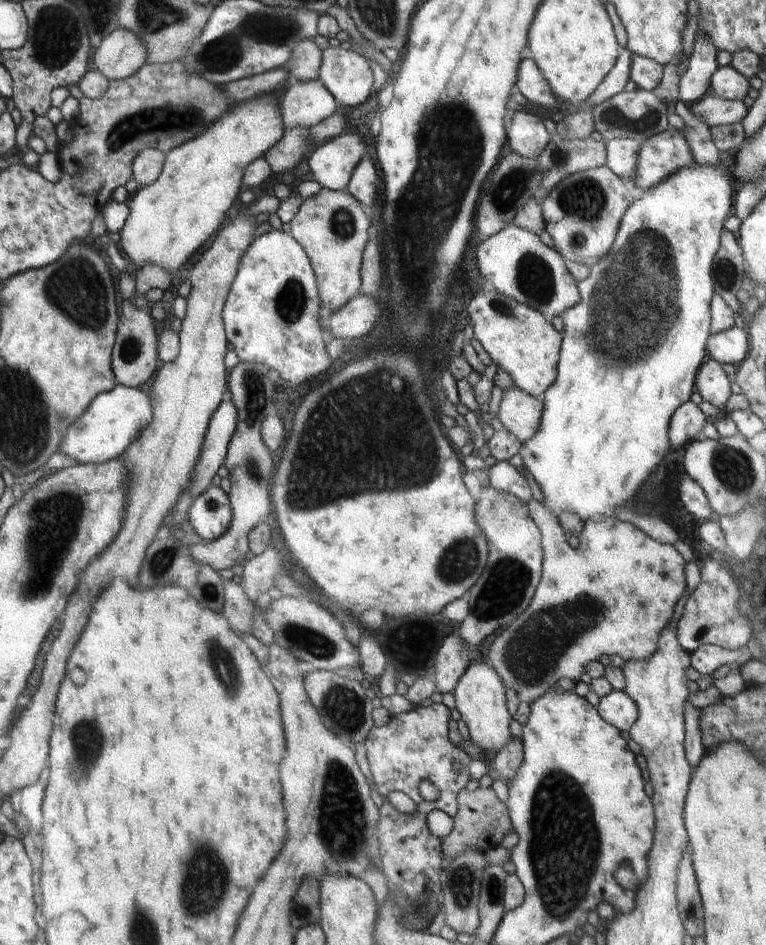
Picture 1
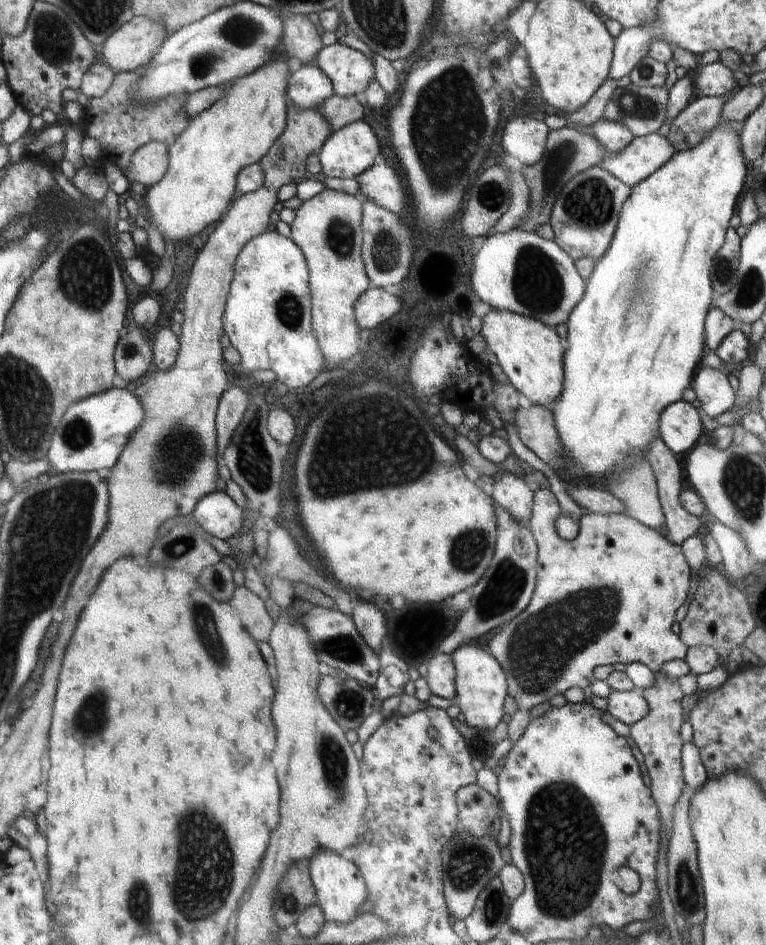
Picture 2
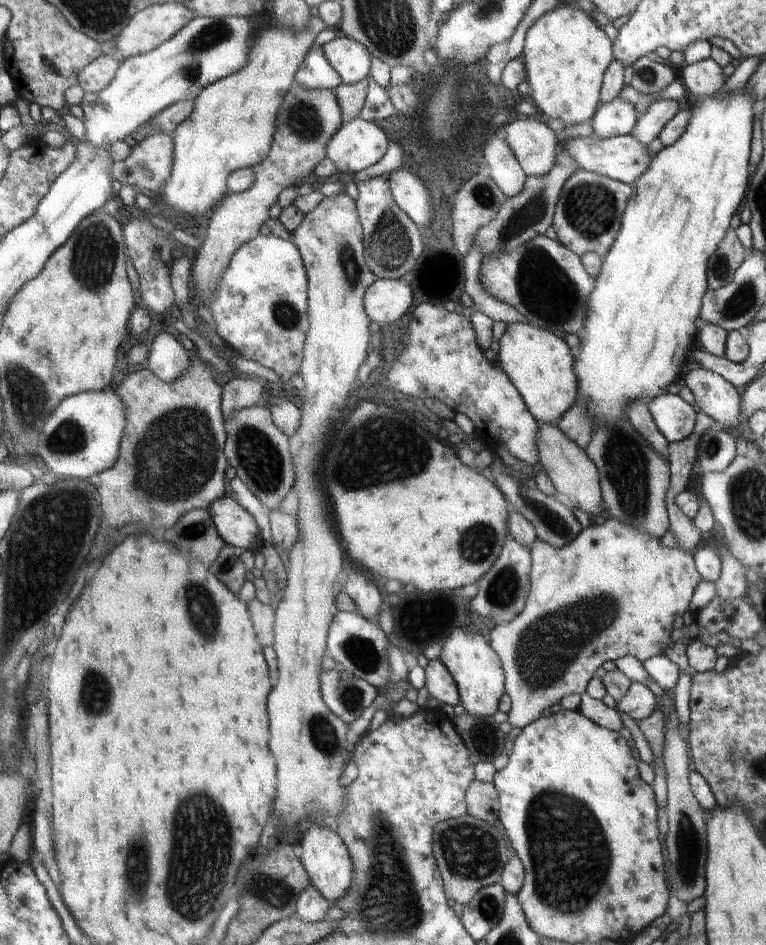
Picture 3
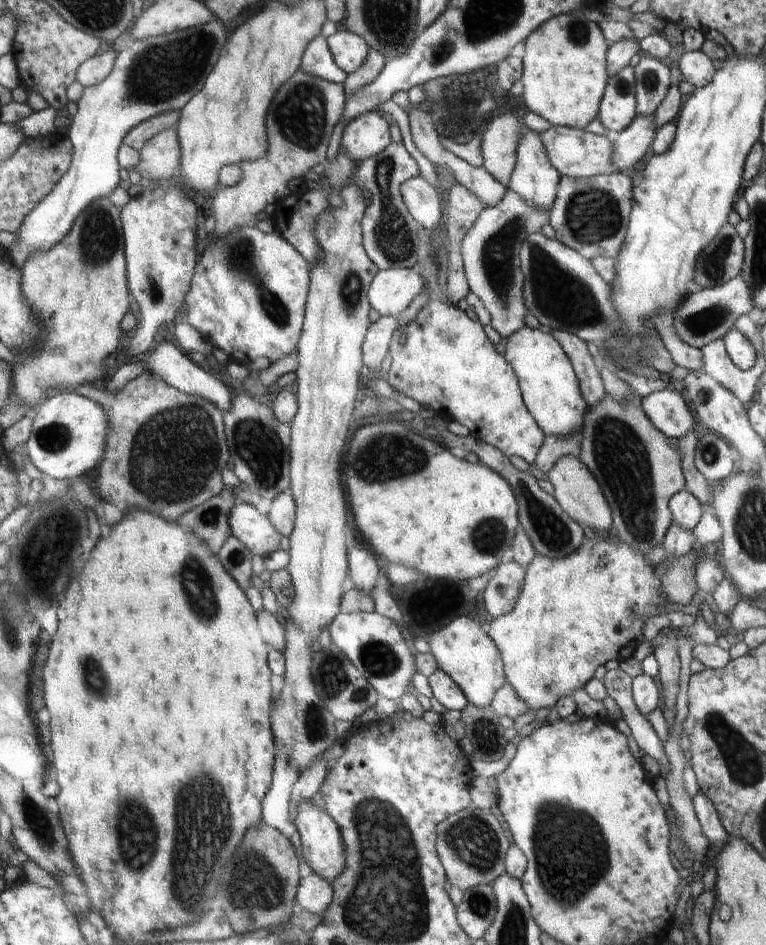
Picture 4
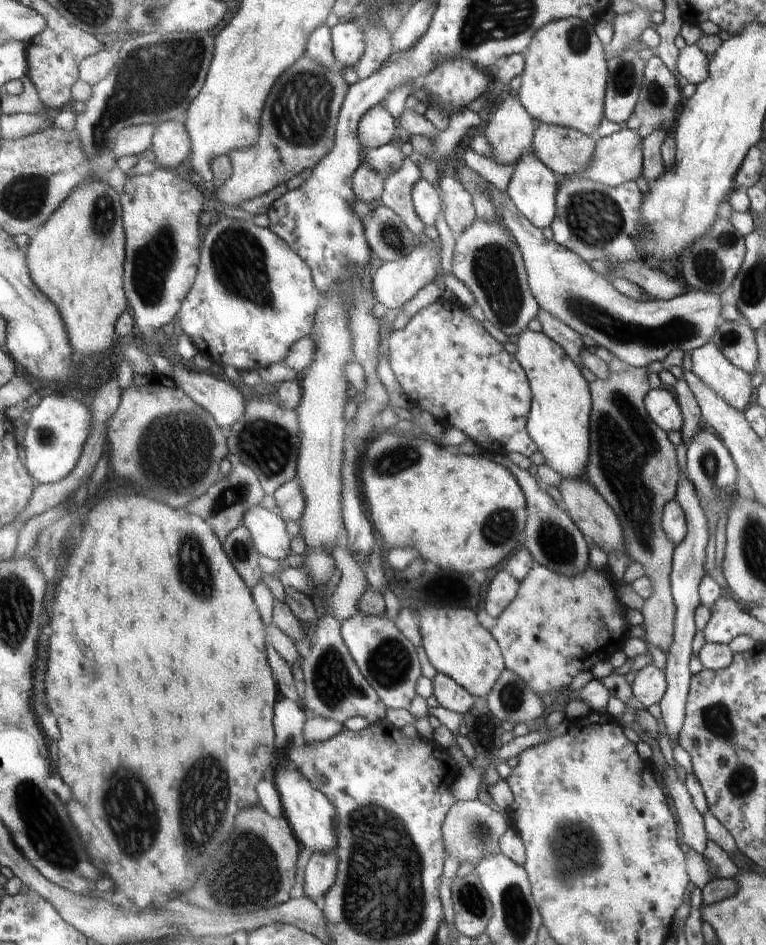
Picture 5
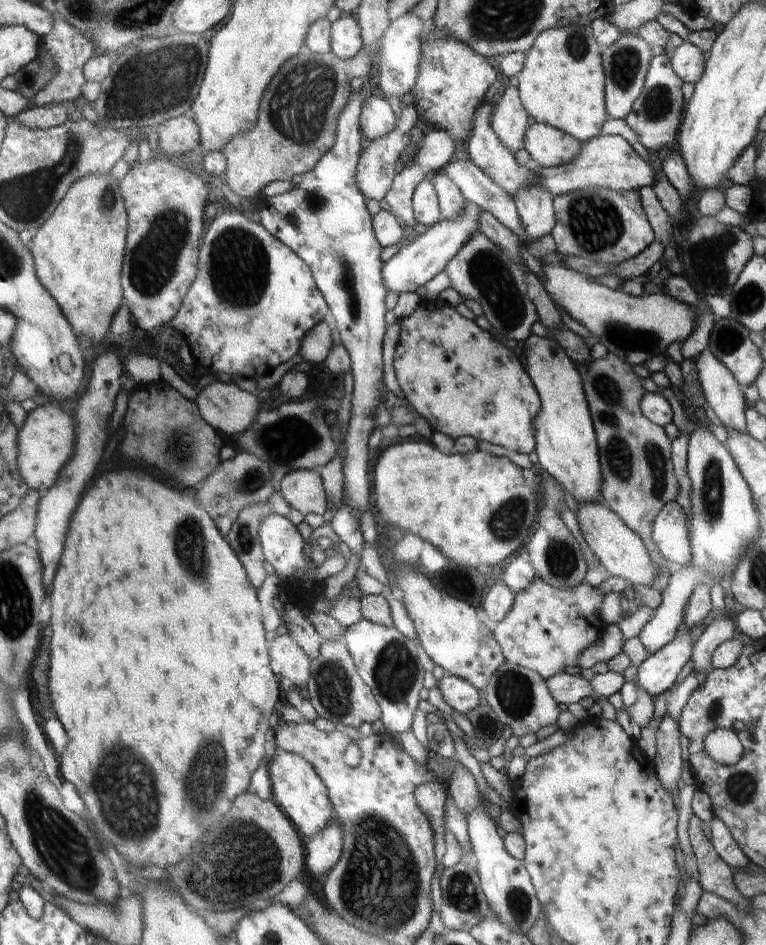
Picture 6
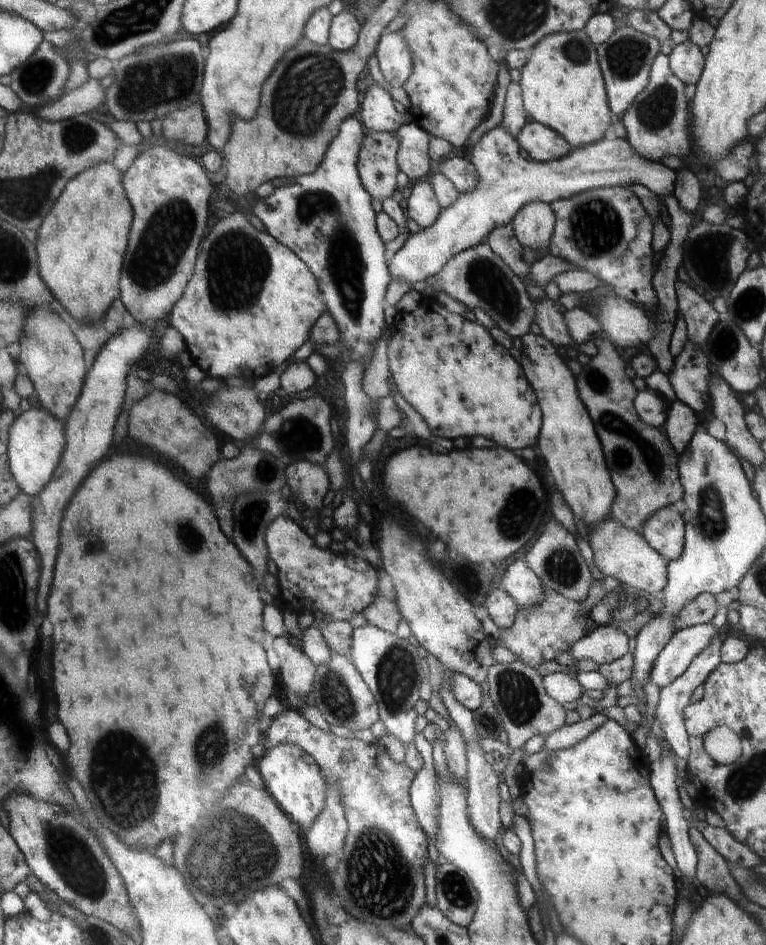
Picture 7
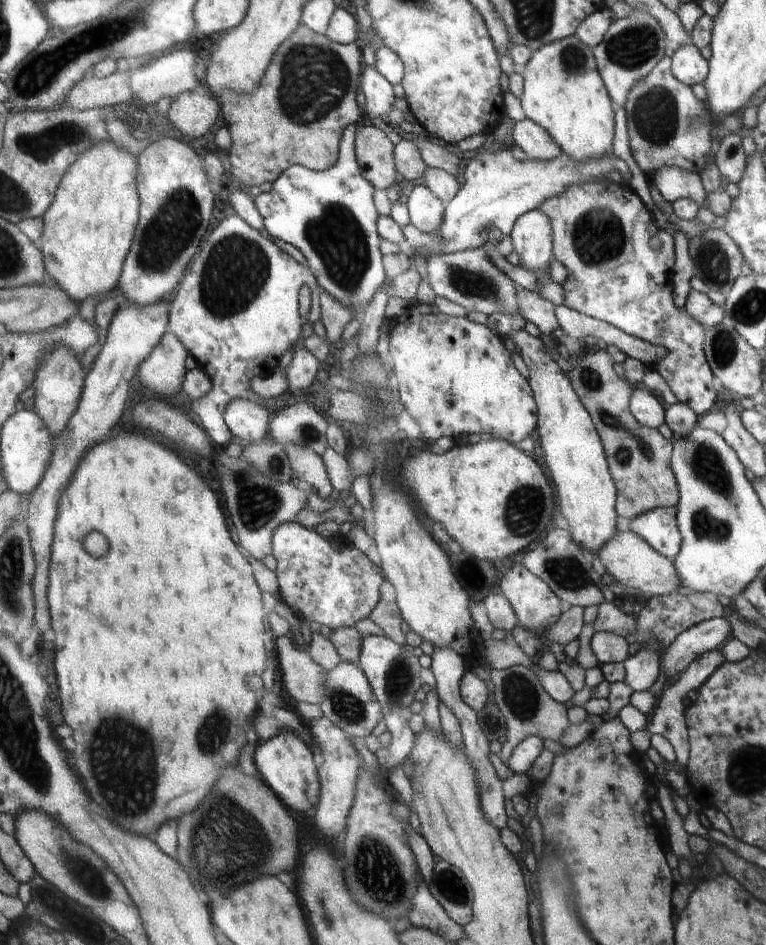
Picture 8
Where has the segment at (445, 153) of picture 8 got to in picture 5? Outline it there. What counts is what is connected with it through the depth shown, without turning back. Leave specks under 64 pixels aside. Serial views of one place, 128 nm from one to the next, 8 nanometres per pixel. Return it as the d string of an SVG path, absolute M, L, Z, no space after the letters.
M492 183L486 184L488 192L492 196L493 206L502 210L502 220L504 224L510 228L510 232L514 234L514 239L521 250L522 258L525 260L525 269L528 279L528 288L537 300L539 308L544 308L546 312L554 314L554 318L562 320L566 326L570 326L579 335L588 336L596 342L597 346L606 348L608 352L612 352L616 358L622 360L626 364L634 367L648 367L651 362L660 360L664 362L670 351L682 350L690 352L704 346L711 341L717 327L720 327L722 321L722 304L724 299L720 294L712 294L712 292L702 292L702 290L693 290L680 294L671 299L650 300L630 299L612 287L611 281L596 272L589 263L582 260L577 253L572 252L568 248L559 245L556 241L548 240L542 235L542 231L528 222L526 216L522 216L518 212L518 208L514 206L510 197L499 192Z

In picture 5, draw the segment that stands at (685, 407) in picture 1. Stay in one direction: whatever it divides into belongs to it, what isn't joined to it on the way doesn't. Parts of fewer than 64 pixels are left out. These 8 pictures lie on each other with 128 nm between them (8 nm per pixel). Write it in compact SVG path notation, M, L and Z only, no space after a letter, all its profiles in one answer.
M664 386L651 388L645 396L645 407L651 419L665 431L671 432L682 428L682 414L674 396L664 390Z

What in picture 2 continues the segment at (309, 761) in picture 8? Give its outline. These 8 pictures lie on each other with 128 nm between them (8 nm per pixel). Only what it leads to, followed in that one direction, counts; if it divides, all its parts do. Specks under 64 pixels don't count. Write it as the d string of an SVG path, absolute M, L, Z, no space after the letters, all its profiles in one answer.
M320 849L307 864L317 894L317 906L323 911L325 921L348 923L359 917L361 912L358 912L358 908L367 900L367 886L357 865L349 857L328 849Z

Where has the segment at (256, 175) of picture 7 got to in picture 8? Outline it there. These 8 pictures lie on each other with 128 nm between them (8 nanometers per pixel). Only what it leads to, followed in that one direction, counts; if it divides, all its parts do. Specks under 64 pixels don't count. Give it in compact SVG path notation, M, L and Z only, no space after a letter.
M302 22L302 28L278 48L270 72L262 76L262 84L250 94L240 94L234 90L224 90L221 101L222 114L234 134L234 146L230 153L233 184L243 188L261 186L264 182L274 182L284 174L286 168L304 166L309 172L326 171L334 167L338 159L338 144L342 132L350 124L360 120L360 110L356 104L356 94L360 88L360 50L356 44L340 44L326 35L320 36Z

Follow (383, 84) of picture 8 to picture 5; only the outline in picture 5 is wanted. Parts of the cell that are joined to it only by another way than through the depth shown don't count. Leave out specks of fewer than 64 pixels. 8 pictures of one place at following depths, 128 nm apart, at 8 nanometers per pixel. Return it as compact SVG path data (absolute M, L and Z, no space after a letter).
M382 105L370 108L358 124L358 140L361 141L363 152L390 143L396 132L394 118Z

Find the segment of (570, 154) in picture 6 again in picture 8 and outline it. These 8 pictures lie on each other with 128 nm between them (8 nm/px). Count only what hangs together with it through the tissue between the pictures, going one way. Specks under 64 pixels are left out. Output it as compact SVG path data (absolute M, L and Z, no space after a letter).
M532 120L515 121L510 139L514 145L520 146L528 159L548 161L563 154L561 146L550 133Z

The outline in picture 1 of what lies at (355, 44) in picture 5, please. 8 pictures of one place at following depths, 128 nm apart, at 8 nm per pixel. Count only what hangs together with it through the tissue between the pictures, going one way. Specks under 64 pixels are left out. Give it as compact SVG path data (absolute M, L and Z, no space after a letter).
M329 47L321 52L318 79L337 104L360 106L372 90L372 68L360 53Z

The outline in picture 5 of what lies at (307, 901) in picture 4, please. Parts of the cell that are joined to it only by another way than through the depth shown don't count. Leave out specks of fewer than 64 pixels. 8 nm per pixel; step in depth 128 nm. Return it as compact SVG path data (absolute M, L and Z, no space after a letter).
M337 851L328 854L313 852L308 863L302 865L301 883L306 898L312 902L324 898L334 886L337 870Z

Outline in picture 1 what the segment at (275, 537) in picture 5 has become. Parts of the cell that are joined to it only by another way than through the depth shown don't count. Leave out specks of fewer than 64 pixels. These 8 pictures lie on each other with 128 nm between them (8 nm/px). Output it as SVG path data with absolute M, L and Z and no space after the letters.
M212 486L194 502L188 516L200 537L210 541L219 540L233 526L233 501L222 488Z

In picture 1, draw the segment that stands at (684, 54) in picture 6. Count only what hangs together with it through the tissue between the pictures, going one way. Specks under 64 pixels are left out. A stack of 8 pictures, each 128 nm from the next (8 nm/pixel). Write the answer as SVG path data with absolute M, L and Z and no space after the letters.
M730 66L719 67L712 74L710 88L718 98L742 101L747 95L749 82Z

